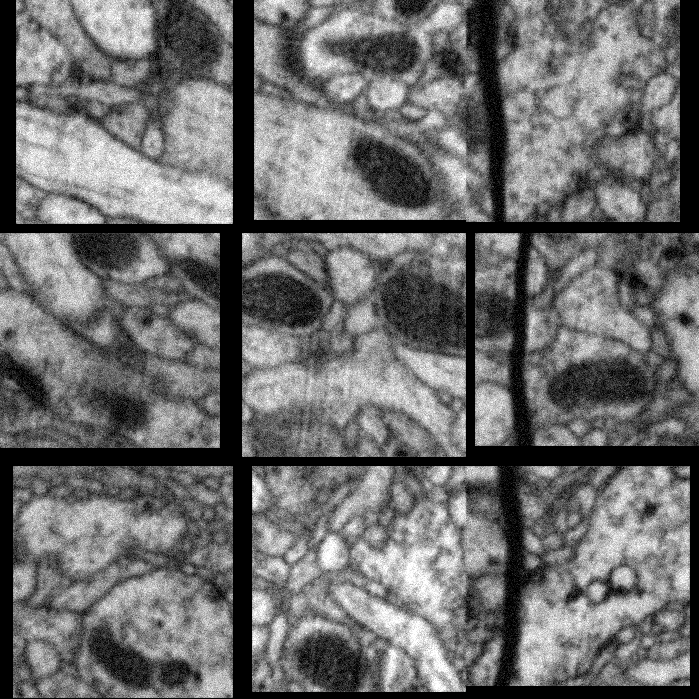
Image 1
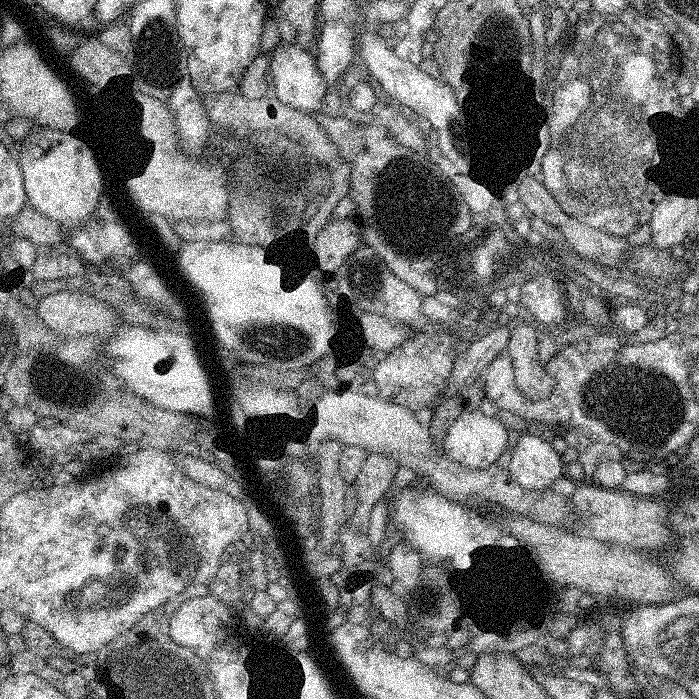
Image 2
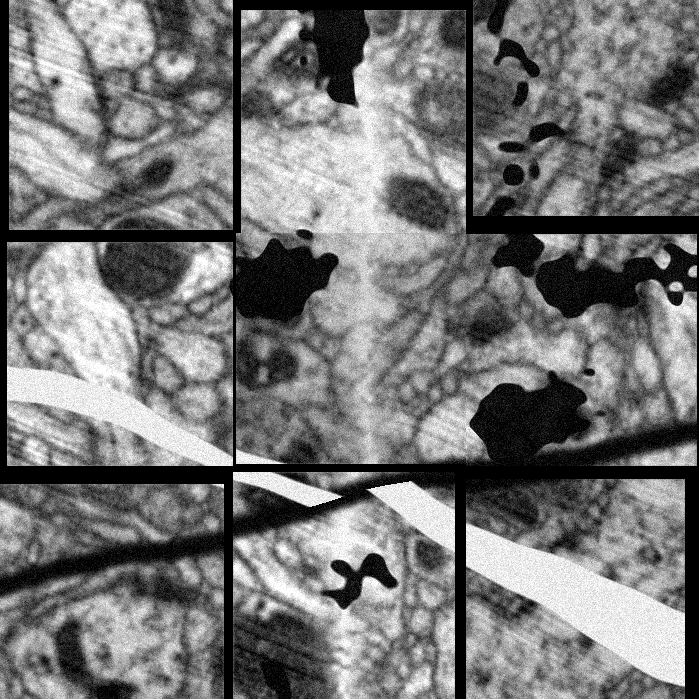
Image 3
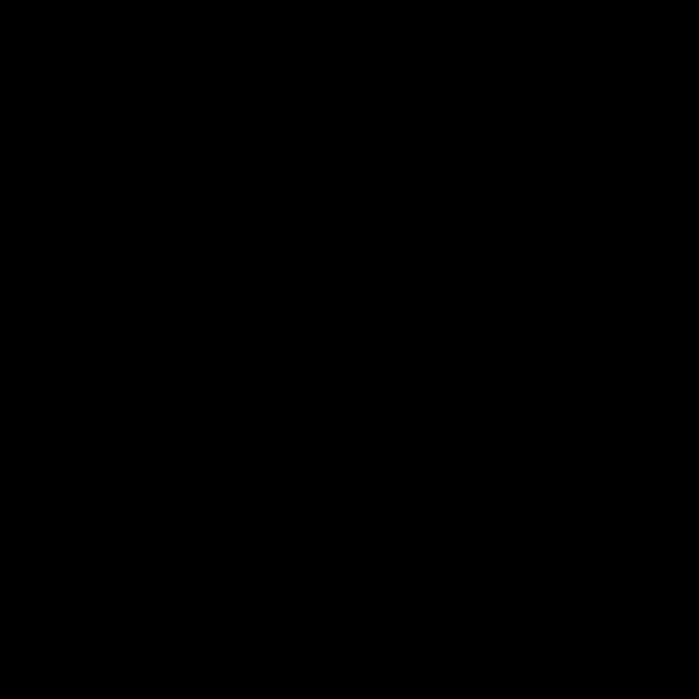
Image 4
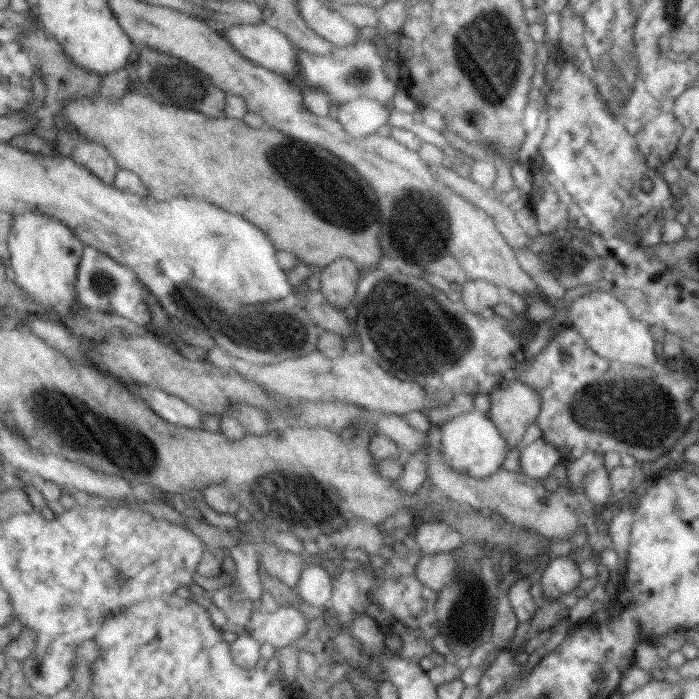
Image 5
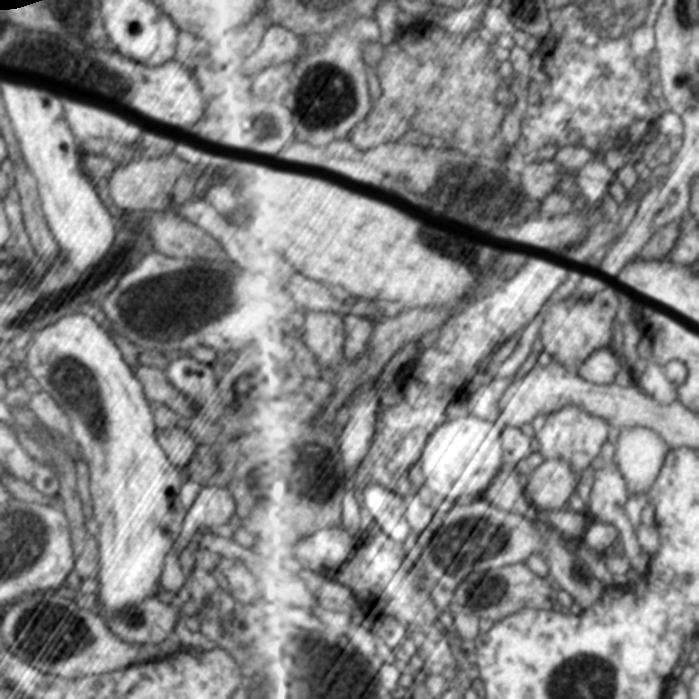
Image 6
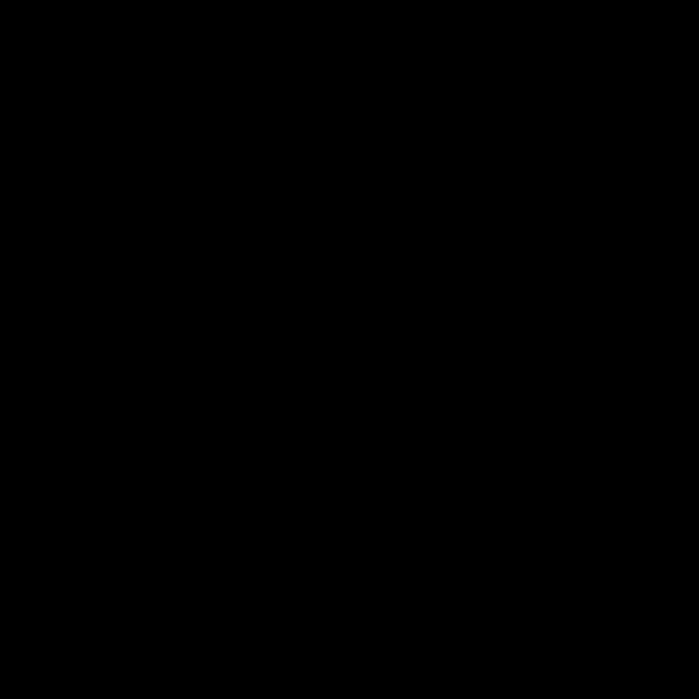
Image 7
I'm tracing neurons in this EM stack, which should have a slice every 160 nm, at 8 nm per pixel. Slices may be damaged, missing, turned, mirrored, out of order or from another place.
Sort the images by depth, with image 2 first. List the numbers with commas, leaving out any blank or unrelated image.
2, 5, 1, 3, 6

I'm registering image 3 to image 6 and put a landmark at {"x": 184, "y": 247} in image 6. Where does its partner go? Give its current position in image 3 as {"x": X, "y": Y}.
{"x": 193, "y": 177}

